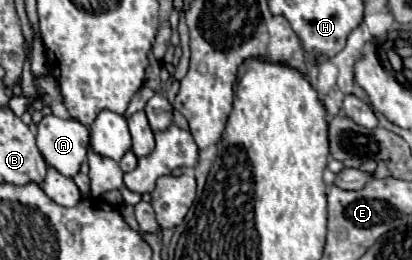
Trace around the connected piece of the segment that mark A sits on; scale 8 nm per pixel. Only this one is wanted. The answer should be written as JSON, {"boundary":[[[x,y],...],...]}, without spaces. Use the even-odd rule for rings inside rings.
{"boundary":[[[50,114],[40,120],[36,140],[44,160],[52,168],[64,176],[76,176],[86,160],[90,130],[78,120],[62,120]]]}

